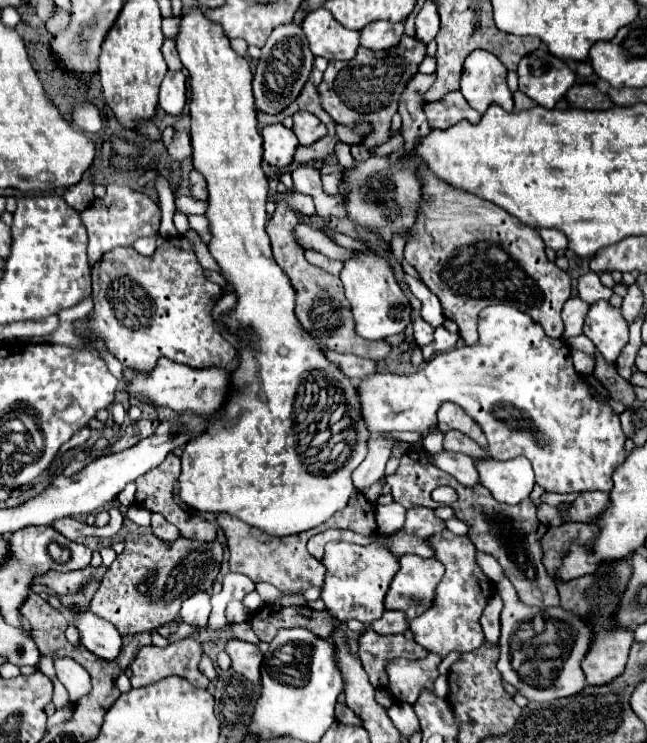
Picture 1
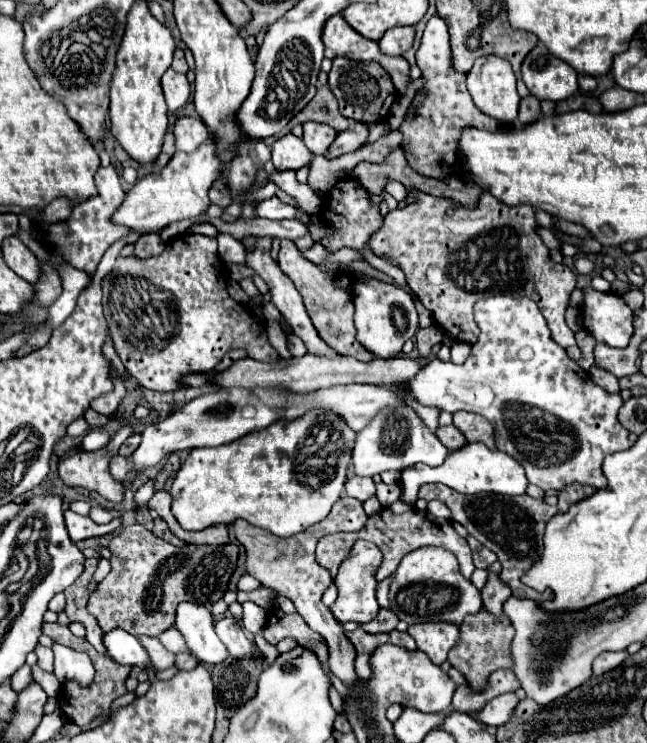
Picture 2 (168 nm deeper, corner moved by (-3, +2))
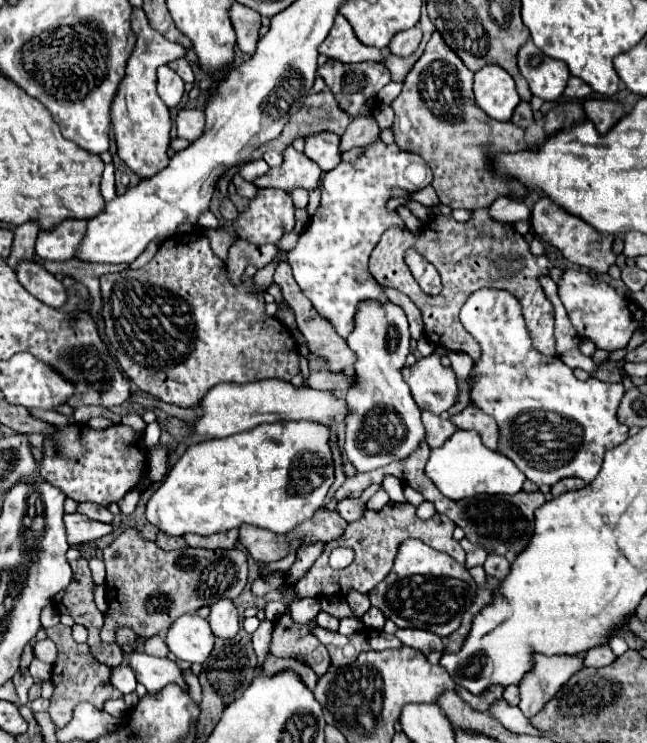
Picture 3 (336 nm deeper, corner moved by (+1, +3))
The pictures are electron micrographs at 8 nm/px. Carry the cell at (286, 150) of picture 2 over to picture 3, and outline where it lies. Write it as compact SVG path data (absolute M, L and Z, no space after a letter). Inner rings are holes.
M287 147L283 153L285 161L283 165L269 169L263 177L257 177L253 185L257 187L277 187L287 193L291 193L297 187L303 187L307 191L313 191L319 187L321 169L311 159L307 159L303 153L295 151L293 147Z

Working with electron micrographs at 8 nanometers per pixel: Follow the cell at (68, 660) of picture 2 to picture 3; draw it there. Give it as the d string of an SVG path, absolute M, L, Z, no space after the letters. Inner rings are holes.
M51 639L37 641L35 647L33 647L33 653L35 653L35 657L37 657L39 661L49 663L49 665L53 665L55 659L57 659L57 647L55 647L55 643L53 643Z

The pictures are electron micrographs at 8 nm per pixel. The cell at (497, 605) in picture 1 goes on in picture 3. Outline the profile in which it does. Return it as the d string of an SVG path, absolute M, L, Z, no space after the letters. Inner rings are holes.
M489 553L483 567L485 567L487 575L493 575L493 577L497 577L501 581L509 571L509 561L505 557L499 557L497 553Z

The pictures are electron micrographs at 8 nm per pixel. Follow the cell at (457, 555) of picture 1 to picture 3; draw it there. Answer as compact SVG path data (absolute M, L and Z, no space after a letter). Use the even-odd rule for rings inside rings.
M397 629L395 637L399 637L399 641L411 649L421 651L423 655L429 655L431 651L443 651L443 641L429 631L421 631L421 629Z

